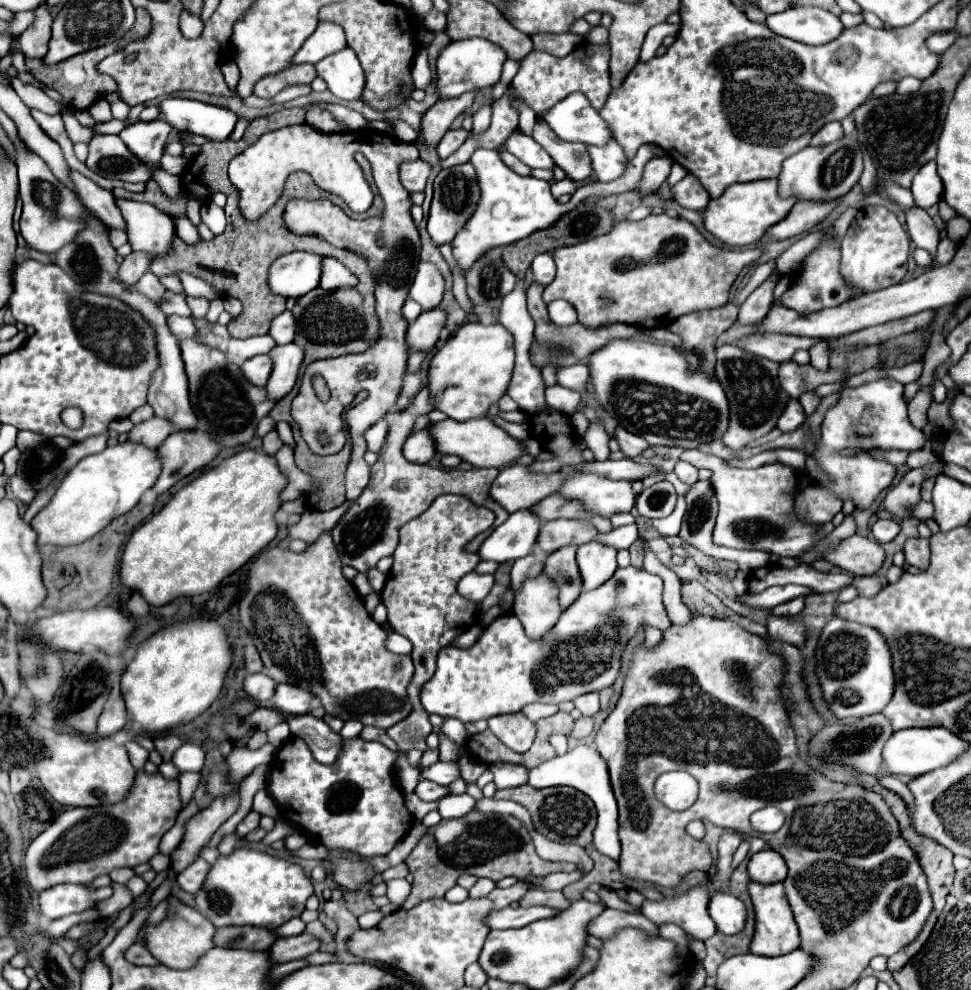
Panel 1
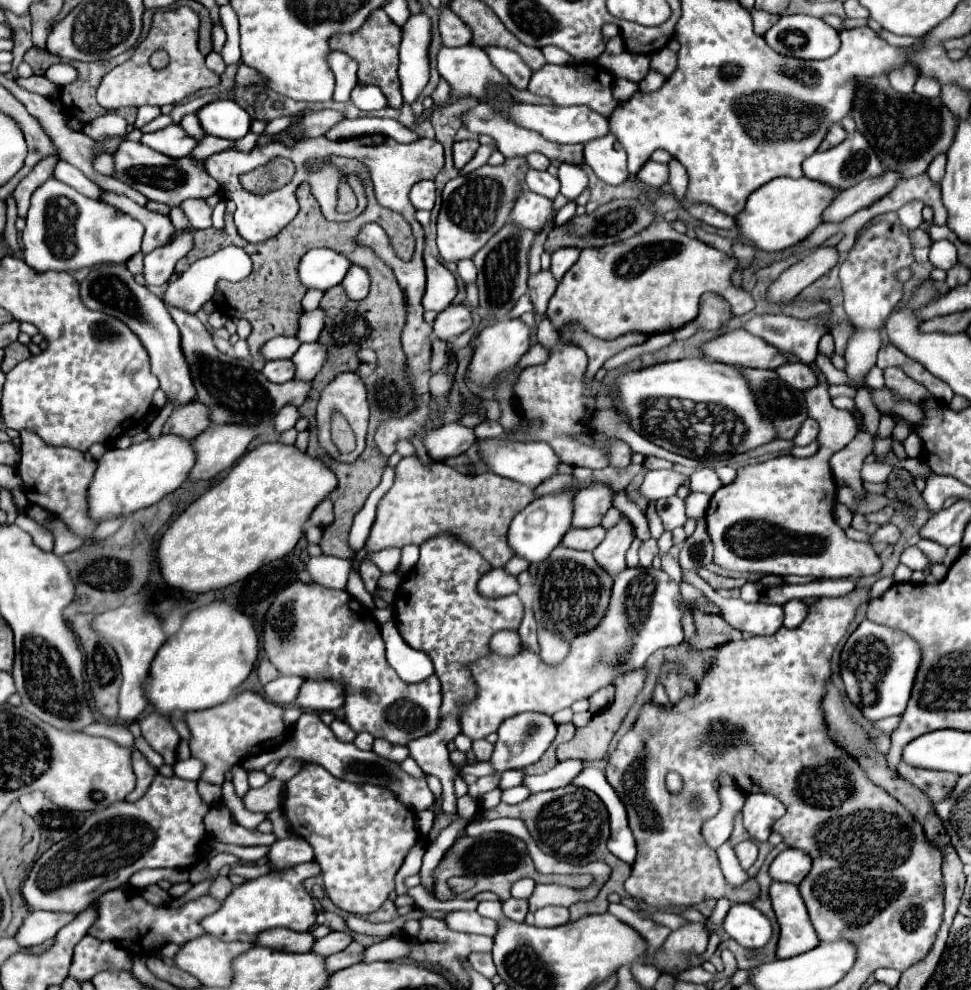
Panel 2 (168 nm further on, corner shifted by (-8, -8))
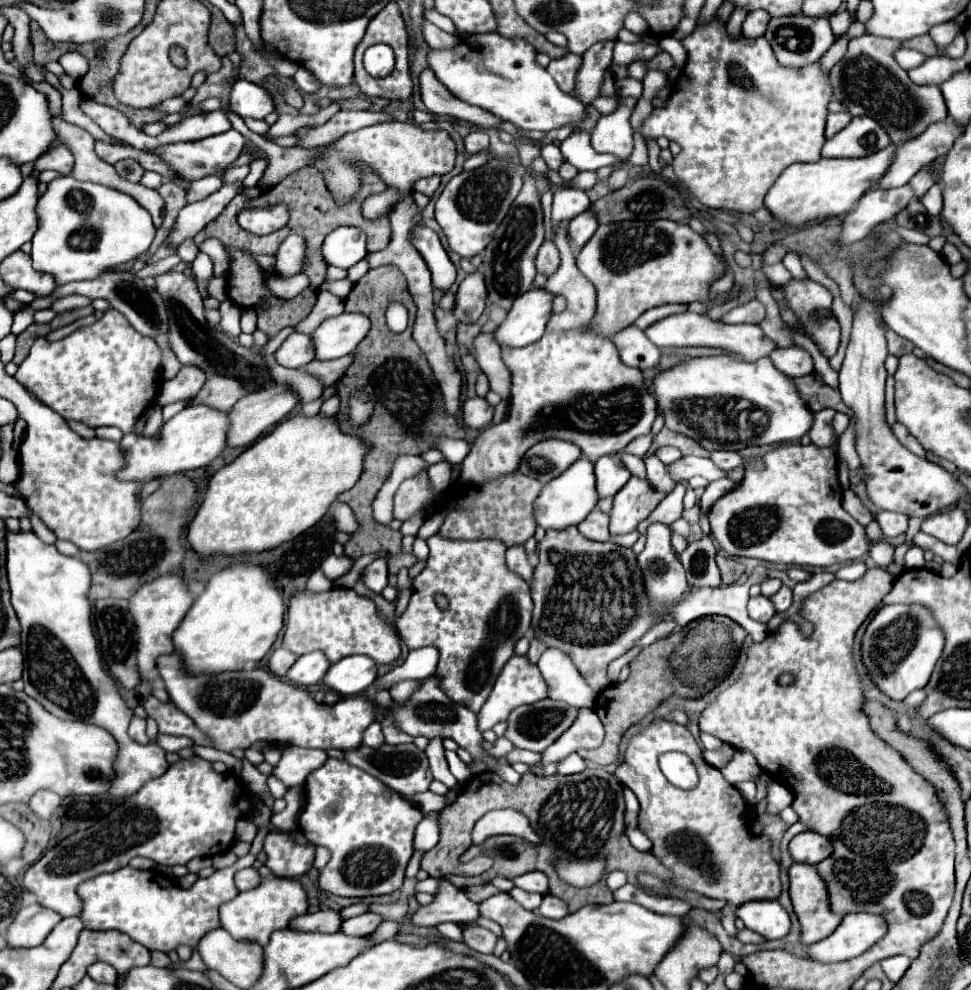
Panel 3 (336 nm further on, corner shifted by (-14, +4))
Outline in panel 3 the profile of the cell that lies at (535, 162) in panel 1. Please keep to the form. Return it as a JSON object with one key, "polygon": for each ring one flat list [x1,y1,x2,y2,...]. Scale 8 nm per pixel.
{"polygon":[[546,144,542,150,540,150,542,158,546,160,546,164,552,168,552,170,558,170,558,166,562,164,562,154,558,150,556,144]]}

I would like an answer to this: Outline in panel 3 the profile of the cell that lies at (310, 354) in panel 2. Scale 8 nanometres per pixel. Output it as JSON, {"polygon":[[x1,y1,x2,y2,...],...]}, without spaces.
{"polygon":[[340,314,326,318,312,334,316,358,334,360,354,352,358,342,368,334,370,320,362,314]]}

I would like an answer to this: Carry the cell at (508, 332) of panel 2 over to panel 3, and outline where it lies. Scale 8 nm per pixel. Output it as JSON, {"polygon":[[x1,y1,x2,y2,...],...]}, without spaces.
{"polygon":[[530,290,514,300,506,320,496,328,494,340,508,348,528,346,542,338,550,314,552,294,546,290]]}

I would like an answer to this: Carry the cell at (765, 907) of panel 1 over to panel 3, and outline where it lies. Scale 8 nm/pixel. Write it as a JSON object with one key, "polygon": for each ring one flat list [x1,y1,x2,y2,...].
{"polygon":[[792,864,788,870,788,878,790,878,790,900,792,900,794,912,800,922,800,942,814,944,814,942,830,936,838,928,842,918,838,914,830,912,828,902,826,902,826,886,818,878,816,868,808,866,808,864]]}

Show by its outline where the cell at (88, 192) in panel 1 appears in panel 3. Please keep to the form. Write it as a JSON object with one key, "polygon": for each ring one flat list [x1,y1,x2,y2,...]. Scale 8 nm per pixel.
{"polygon":[[54,148,52,152,46,152,46,154,42,154,38,160,36,160,36,164,34,164,34,168,36,170,56,170,58,174,70,174,72,172,74,165,74,157,70,154,70,150,66,150,66,148]]}

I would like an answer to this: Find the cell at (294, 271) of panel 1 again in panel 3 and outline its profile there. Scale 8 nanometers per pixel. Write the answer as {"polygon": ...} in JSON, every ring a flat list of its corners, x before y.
{"polygon":[[336,228,322,242,324,262,342,270,352,268,366,254,366,236,354,228]]}

